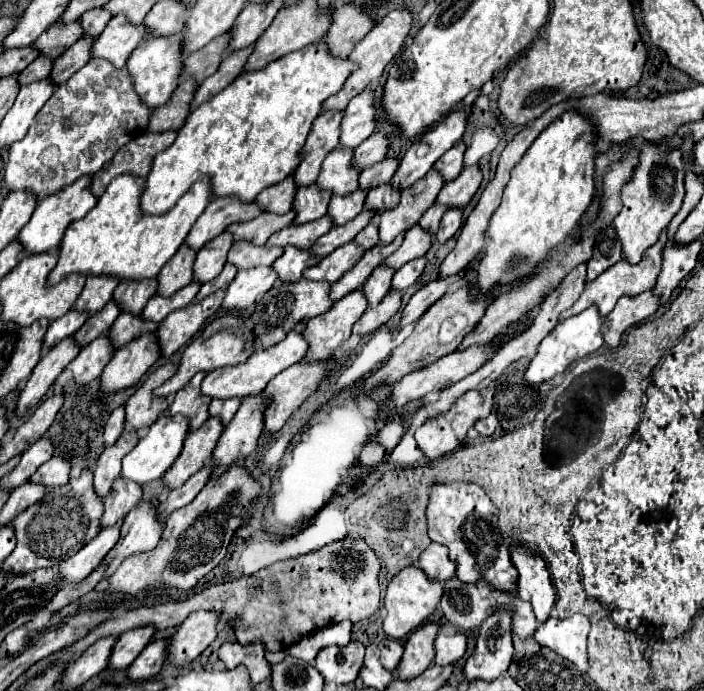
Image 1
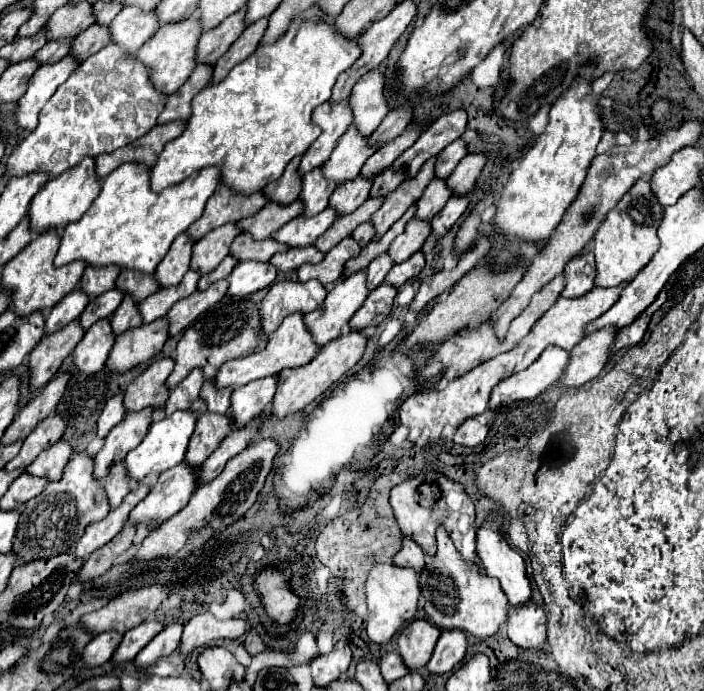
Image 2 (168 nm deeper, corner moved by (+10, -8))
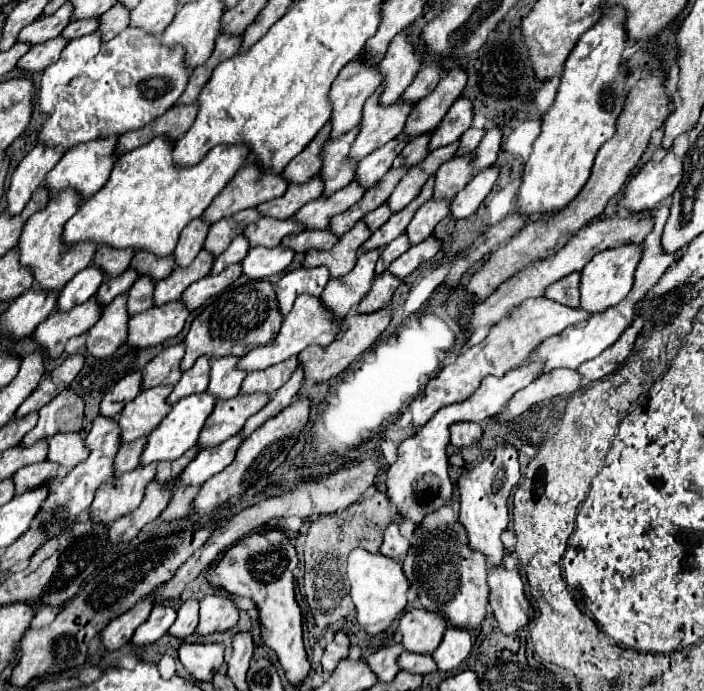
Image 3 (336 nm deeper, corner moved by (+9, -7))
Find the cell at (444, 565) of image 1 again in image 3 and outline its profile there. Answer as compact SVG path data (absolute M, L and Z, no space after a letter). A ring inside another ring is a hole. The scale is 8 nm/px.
M392 522L388 528L386 528L386 534L384 534L384 542L382 542L382 548L380 552L388 558L396 558L396 560L404 560L406 554L410 550L410 542L408 538L404 538L400 534L400 528L396 522Z

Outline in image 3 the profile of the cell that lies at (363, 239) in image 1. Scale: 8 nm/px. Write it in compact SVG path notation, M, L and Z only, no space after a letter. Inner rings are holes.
M382 204L382 206L376 208L374 212L368 212L368 214L362 218L362 222L374 232L374 230L378 230L388 218L390 218L390 210L388 210L386 204Z

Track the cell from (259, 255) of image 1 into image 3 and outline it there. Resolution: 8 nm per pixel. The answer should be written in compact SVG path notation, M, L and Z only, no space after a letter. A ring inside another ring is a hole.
M260 218L258 222L250 224L244 230L244 236L246 236L246 240L250 242L252 248L256 248L256 246L274 248L274 246L280 244L280 240L284 236L292 236L292 234L298 234L298 232L300 232L300 226L292 218L288 218L288 220Z

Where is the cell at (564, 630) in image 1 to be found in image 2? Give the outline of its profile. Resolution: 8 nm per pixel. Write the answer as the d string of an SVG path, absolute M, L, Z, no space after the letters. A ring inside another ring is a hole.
M529 599L529 603L523 603L521 607L509 605L509 619L505 627L507 637L523 649L537 649L547 643L545 611L535 605L533 599Z

